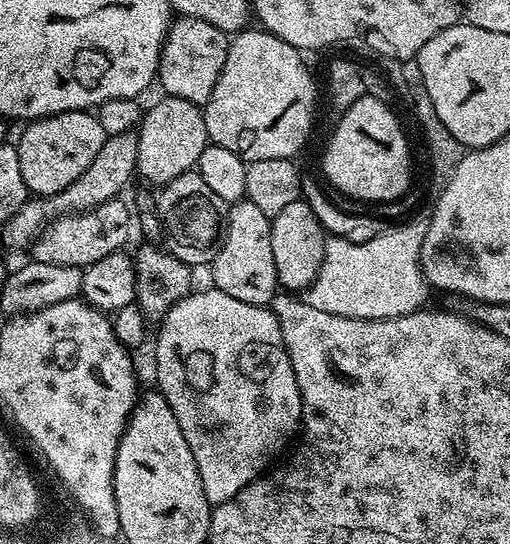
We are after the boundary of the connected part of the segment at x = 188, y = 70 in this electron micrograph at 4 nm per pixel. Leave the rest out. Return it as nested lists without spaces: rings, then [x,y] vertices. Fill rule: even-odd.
[[[178,17],[170,25],[169,37],[165,39],[165,47],[161,50],[156,81],[159,86],[161,82],[165,89],[162,91],[170,98],[187,100],[204,108],[211,100],[211,92],[215,92],[219,72],[223,72],[223,64],[229,51],[229,39],[230,35],[207,24],[207,20]]]

